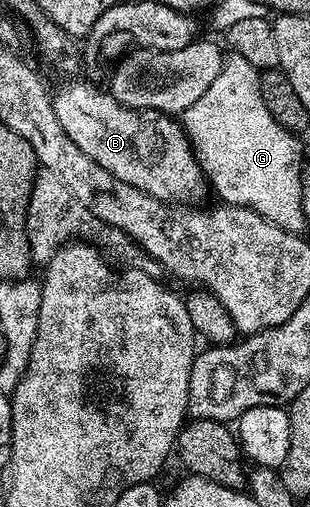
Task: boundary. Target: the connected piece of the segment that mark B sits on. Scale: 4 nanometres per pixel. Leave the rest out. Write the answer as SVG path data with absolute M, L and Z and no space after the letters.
M69 80L66 86L61 86L52 95L53 107L55 108L55 116L59 116L59 124L63 124L63 132L67 132L67 136L71 136L71 140L75 140L75 144L83 152L87 152L87 156L91 156L91 160L95 160L95 164L99 164L99 168L107 168L107 172L111 172L111 176L115 176L119 180L123 180L123 184L131 184L135 188L139 188L143 192L147 192L151 196L155 196L161 202L170 204L201 204L205 198L205 190L207 194L207 175L203 169L202 163L199 161L193 143L189 140L189 135L185 133L184 125L176 117L159 114L156 110L133 110L129 106L119 104L113 99L112 94L104 89L96 90L89 82L73 82L77 80Z

